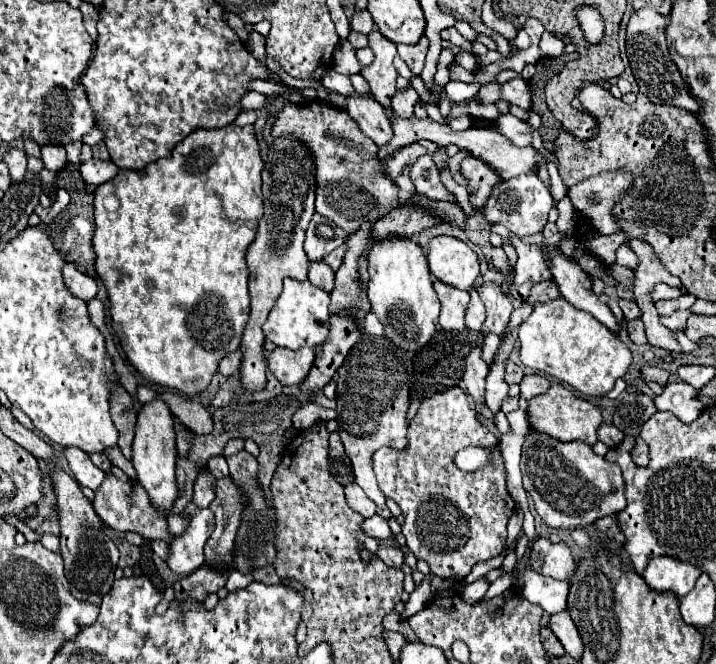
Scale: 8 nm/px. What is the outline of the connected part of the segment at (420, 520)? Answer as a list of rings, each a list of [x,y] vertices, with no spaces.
[[[452,387],[420,403],[416,417],[408,425],[408,447],[404,451],[384,447],[374,453],[374,473],[378,485],[382,493],[388,499],[394,499],[402,509],[402,533],[406,537],[406,547],[414,553],[416,559],[424,559],[430,565],[430,571],[442,579],[462,579],[478,561],[488,561],[504,551],[506,525],[512,511],[516,509],[516,503],[506,491],[506,471],[502,459],[496,459],[492,465],[486,465],[474,473],[464,473],[454,463],[454,455],[464,447],[492,447],[496,443],[498,441],[494,433],[486,429],[480,423],[476,411],[470,409],[468,395],[460,387]]]

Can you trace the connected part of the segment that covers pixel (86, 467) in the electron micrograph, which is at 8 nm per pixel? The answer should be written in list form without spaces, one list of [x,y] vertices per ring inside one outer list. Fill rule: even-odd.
[[[70,447],[70,449],[66,449],[66,459],[68,459],[68,465],[70,465],[76,481],[82,487],[88,487],[88,489],[96,491],[102,485],[102,479],[106,477],[106,473],[90,461],[88,453],[82,453],[80,449]]]

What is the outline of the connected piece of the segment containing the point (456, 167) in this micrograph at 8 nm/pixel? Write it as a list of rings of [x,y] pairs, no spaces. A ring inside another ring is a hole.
[[[461,149],[459,152],[448,160],[448,168],[453,179],[460,185],[467,186],[466,178],[460,173],[460,162],[464,157],[470,155],[468,151]]]

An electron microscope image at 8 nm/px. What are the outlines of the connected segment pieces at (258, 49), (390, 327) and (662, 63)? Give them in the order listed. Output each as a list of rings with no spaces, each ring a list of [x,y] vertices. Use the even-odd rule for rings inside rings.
[[[252,31],[250,33],[250,39],[248,39],[248,47],[250,47],[250,53],[262,61],[262,65],[266,65],[266,51],[264,51],[264,37],[258,33],[258,31]]]
[[[384,239],[382,243],[374,243],[368,253],[368,273],[370,273],[368,299],[372,311],[378,315],[380,323],[384,325],[386,339],[390,339],[396,347],[402,347],[404,351],[412,351],[412,353],[420,351],[436,335],[436,321],[440,313],[440,299],[432,287],[432,275],[422,247],[410,239]]]
[[[640,9],[630,17],[628,29],[626,29],[626,51],[628,51],[628,61],[630,61],[630,67],[632,67],[632,73],[636,77],[636,83],[640,87],[640,91],[650,101],[682,107],[686,111],[696,113],[700,105],[690,95],[686,83],[682,81],[682,77],[678,73],[678,67],[670,59],[664,29],[666,29],[666,19],[654,9]]]

